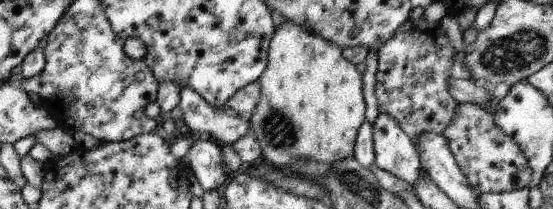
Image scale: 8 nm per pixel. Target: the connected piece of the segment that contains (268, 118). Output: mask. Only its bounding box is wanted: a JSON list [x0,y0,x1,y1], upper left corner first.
[250,22,364,169]

